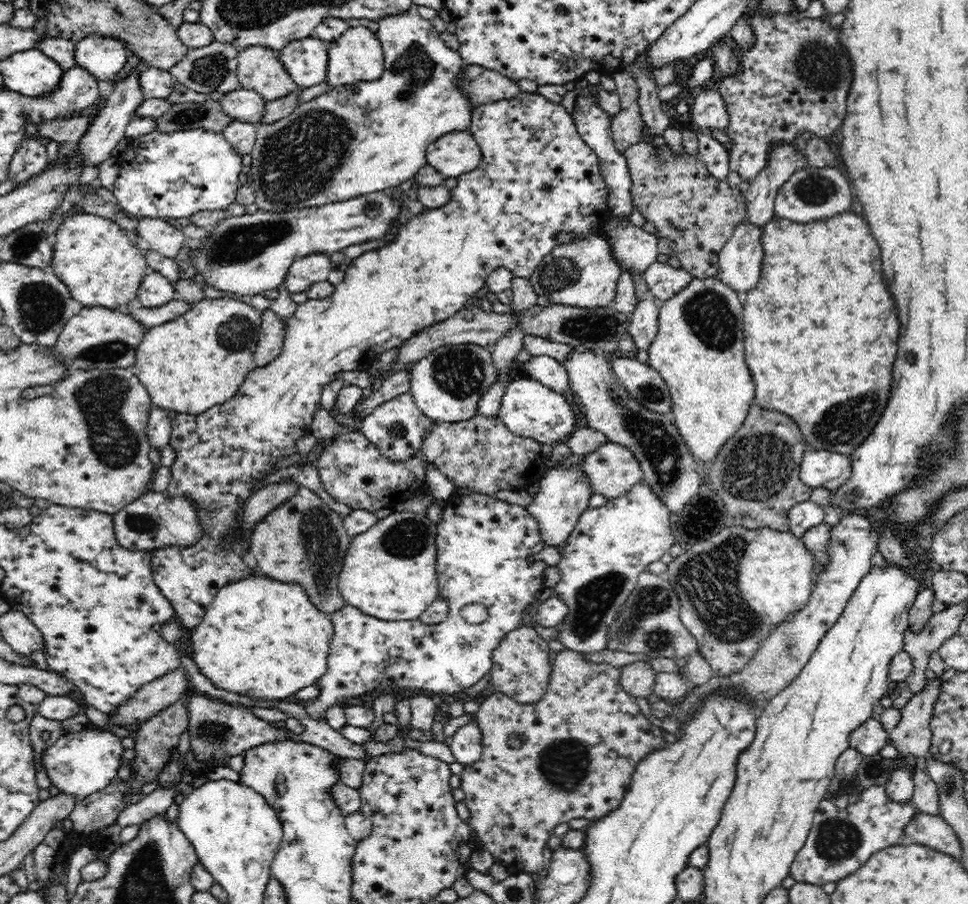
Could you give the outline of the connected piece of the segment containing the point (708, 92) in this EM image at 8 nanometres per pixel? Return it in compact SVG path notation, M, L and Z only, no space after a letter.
M715 86L704 87L690 109L693 121L705 130L725 130L730 122L726 103Z

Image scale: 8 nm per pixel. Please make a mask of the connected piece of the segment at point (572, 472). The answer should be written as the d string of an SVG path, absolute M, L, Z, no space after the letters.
M572 464L569 468L548 469L538 481L540 488L532 503L526 506L527 511L538 521L540 538L544 546L562 548L580 515L588 509L589 501L593 496L590 491L590 479L586 477L580 465Z

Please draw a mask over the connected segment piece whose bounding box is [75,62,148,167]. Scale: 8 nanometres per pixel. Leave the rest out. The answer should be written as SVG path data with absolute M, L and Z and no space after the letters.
M138 64L135 71L127 77L119 80L113 86L113 92L105 101L105 106L99 110L99 113L93 118L88 130L82 135L80 142L76 146L75 152L80 151L82 155L82 167L99 166L104 160L111 156L112 150L122 138L125 138L127 124L134 118L136 108L144 102L145 96L140 88L140 72L148 66Z

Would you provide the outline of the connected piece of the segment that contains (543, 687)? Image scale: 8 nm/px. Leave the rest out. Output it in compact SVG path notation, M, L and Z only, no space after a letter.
M532 627L512 630L500 640L500 644L492 652L492 668L490 682L495 692L509 696L522 705L538 703L548 688L550 672L552 672L553 654L548 642Z

